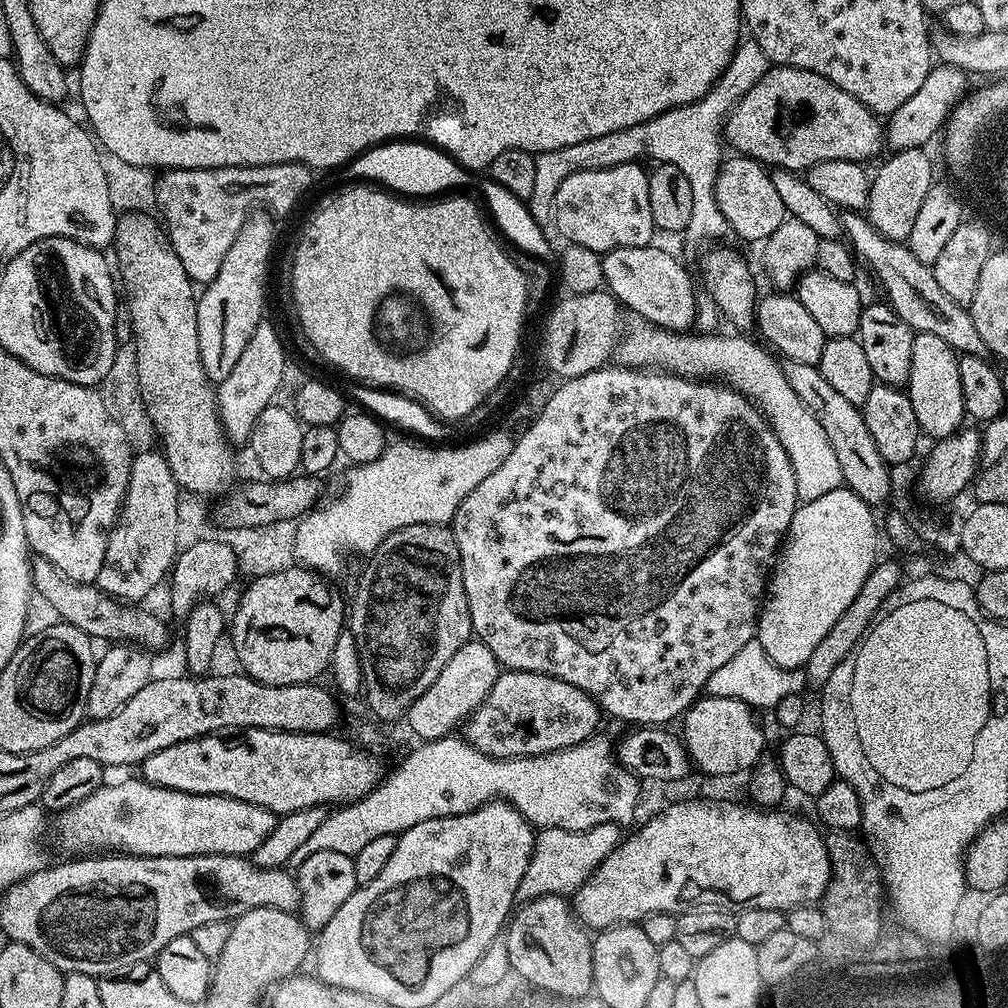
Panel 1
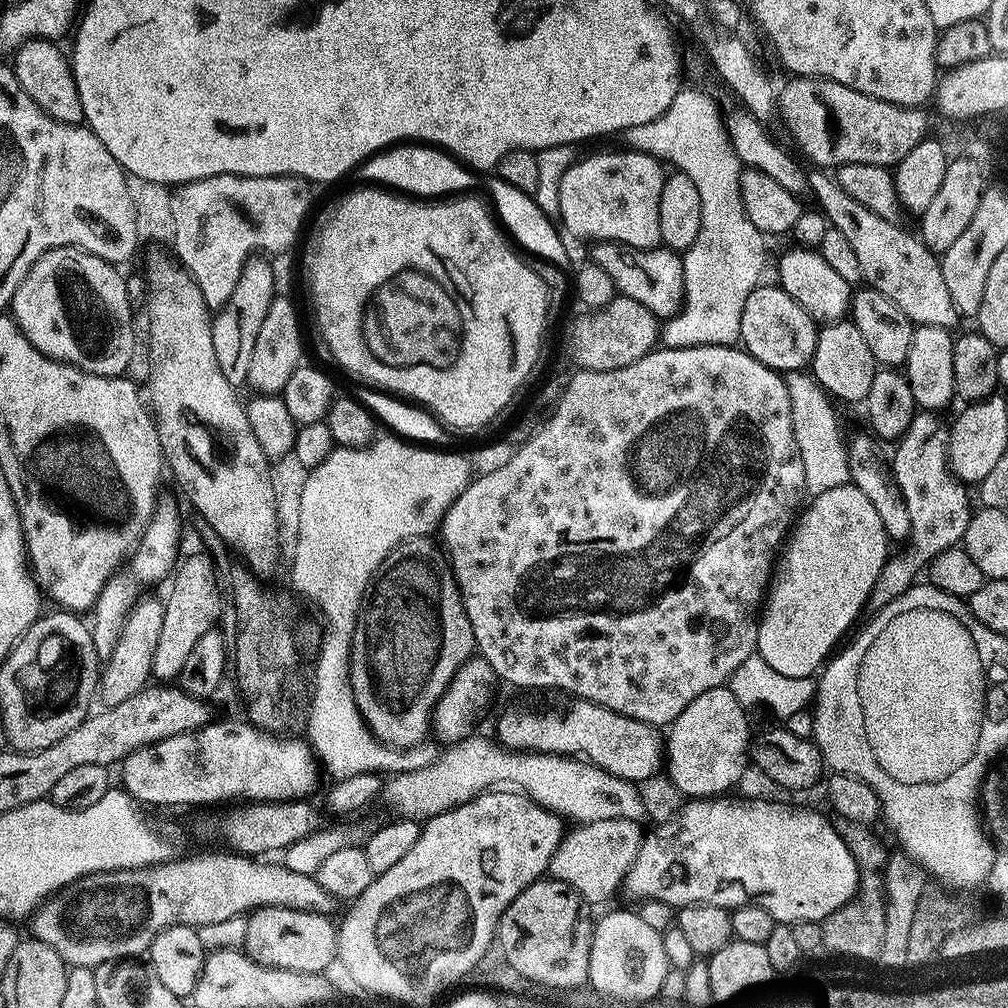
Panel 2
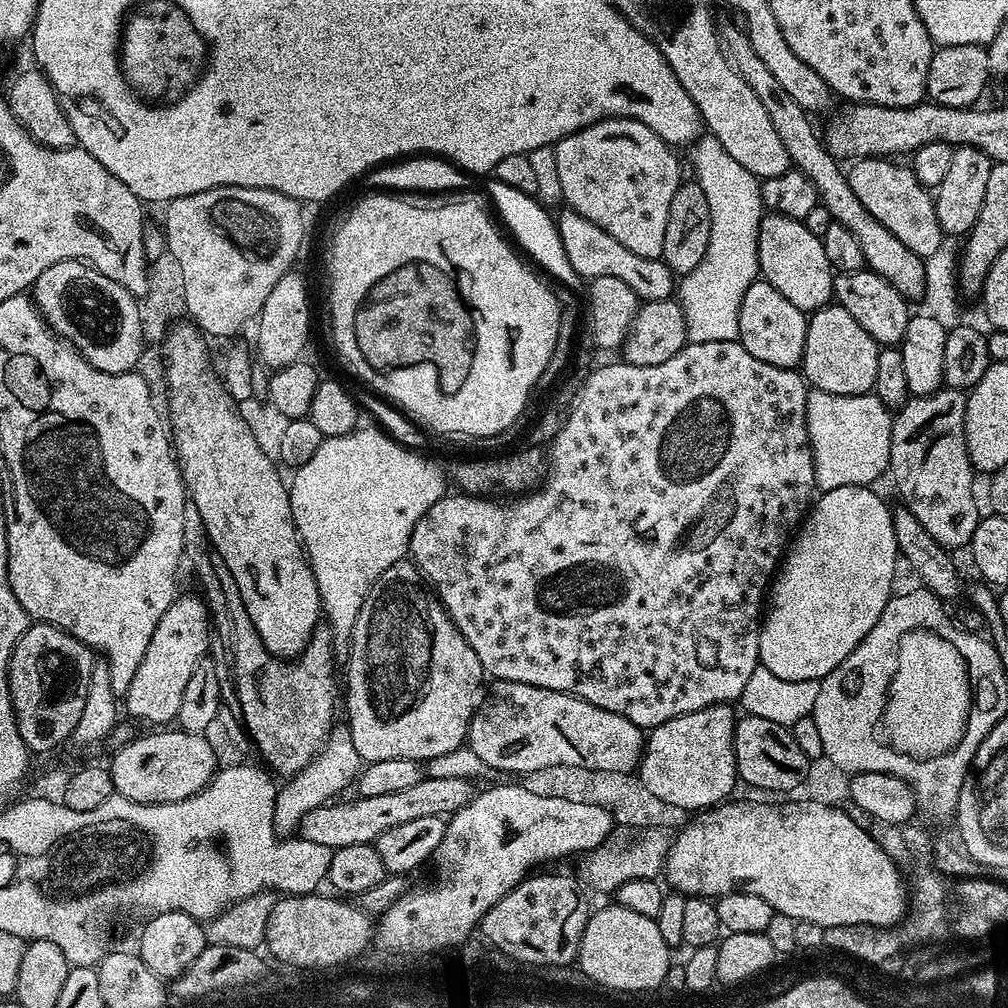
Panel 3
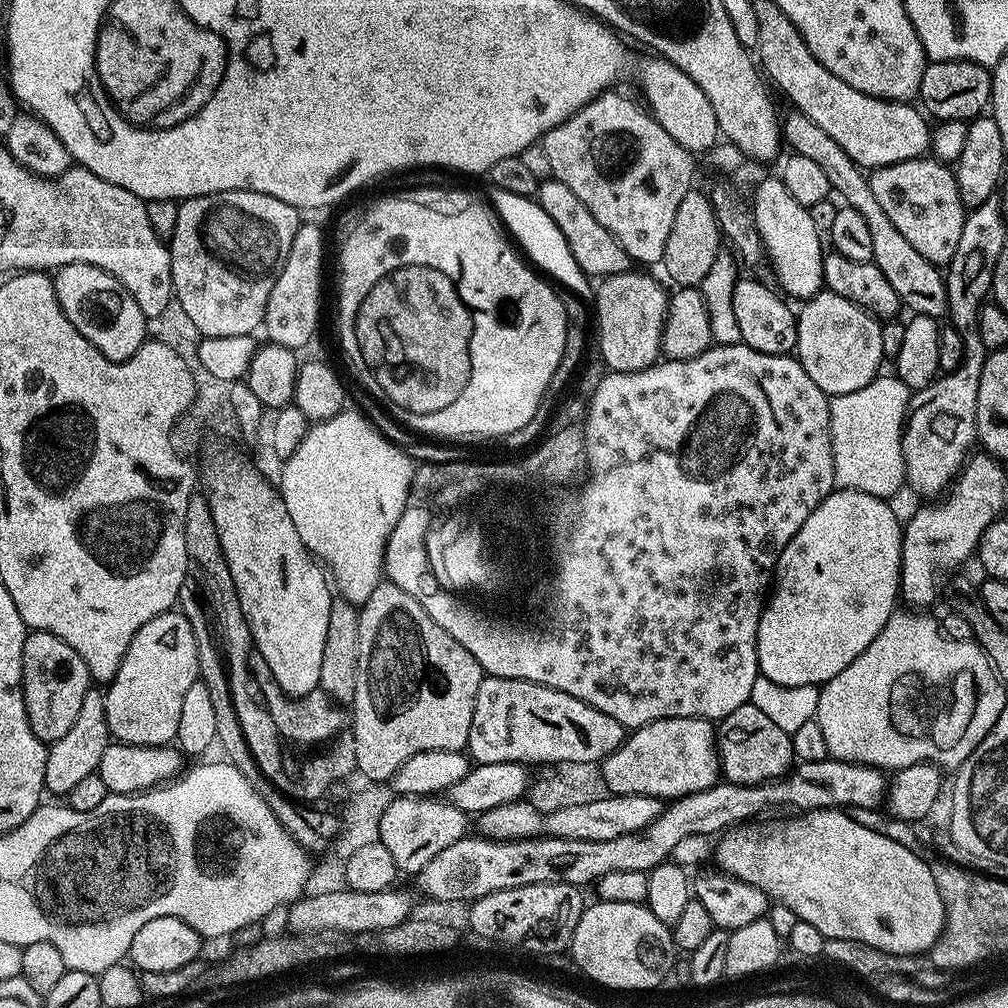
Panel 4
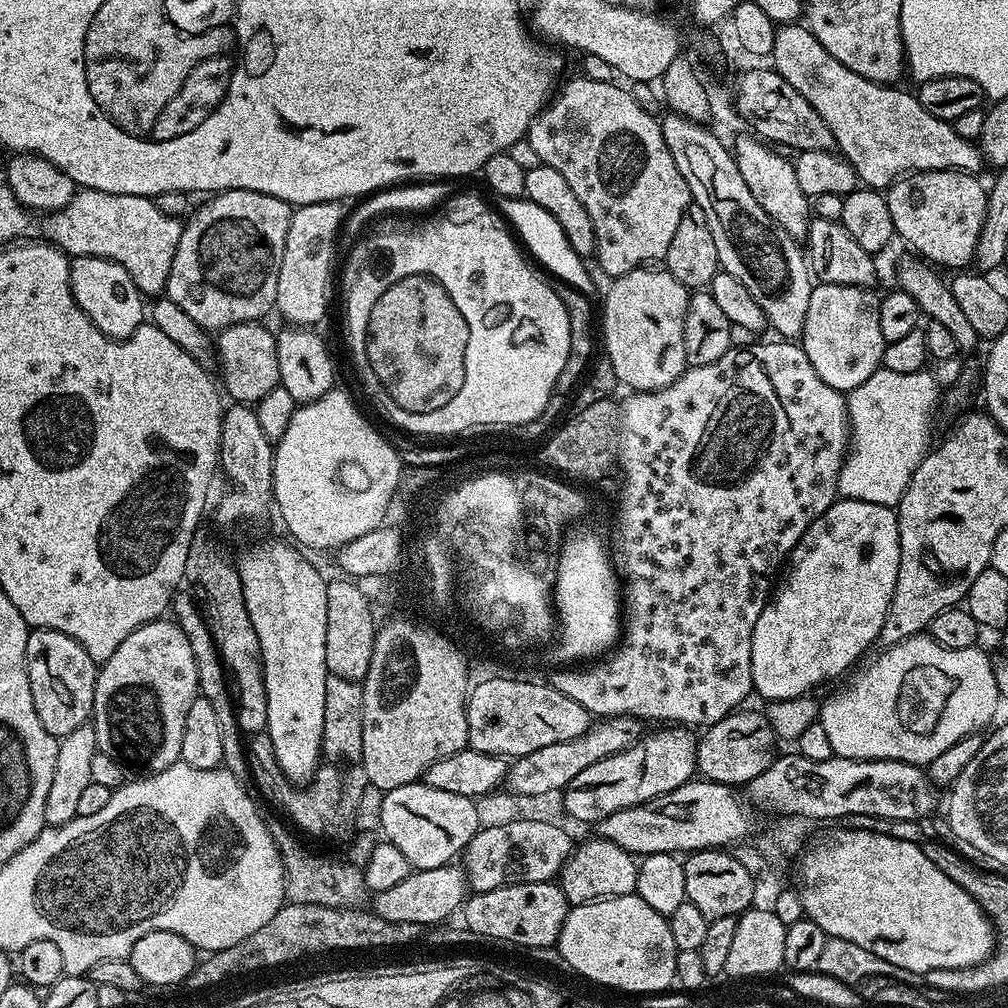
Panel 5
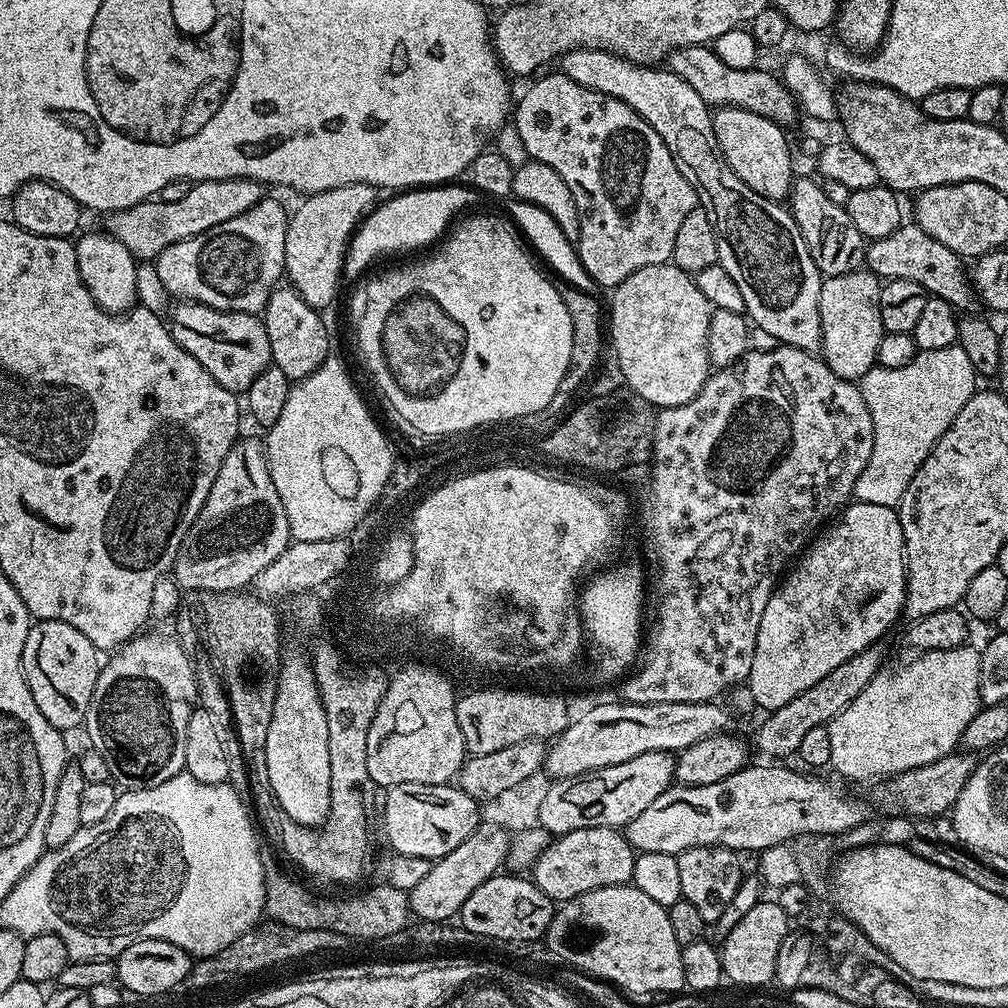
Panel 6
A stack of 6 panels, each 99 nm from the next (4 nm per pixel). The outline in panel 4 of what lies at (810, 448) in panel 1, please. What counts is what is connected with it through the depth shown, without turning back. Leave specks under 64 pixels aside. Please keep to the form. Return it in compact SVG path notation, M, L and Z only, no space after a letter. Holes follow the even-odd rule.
M894 374L877 375L862 390L854 394L833 396L828 401L830 410L830 434L832 435L832 454L836 488L849 488L855 492L865 492L871 496L892 498L901 487L905 487L903 436L905 416L908 415L910 389Z

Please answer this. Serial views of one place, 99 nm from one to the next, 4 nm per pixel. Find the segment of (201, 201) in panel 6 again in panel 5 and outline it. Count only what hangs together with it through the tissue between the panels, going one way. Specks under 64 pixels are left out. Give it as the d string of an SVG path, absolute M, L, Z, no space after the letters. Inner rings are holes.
M80 188L76 197L62 210L43 217L39 235L47 243L74 256L98 256L122 265L134 278L138 290L151 298L165 291L170 266L182 238L184 224L163 212L155 199L134 194L110 194L97 188Z

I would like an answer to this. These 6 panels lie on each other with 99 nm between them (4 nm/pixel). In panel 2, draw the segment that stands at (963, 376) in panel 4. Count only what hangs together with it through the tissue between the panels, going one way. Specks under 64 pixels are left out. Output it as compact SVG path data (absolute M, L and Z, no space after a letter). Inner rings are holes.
M930 410L919 411L911 420L907 433L895 445L894 458L890 463L899 492L906 498L906 508L910 513L910 545L905 551L893 553L884 564L882 573L871 592L869 607L874 610L884 608L906 589L913 587L919 572L928 566L935 556L957 547L964 539L973 509L968 496L969 489L961 483L948 466L949 423Z

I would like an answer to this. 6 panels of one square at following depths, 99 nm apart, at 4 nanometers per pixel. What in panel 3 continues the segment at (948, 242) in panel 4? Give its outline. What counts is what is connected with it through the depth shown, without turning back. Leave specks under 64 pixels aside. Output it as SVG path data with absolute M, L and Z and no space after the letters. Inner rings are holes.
M865 156L857 159L852 169L847 169L846 175L850 190L854 190L854 198L866 206L866 210L898 242L902 242L914 254L921 258L934 253L939 244L945 238L944 231L940 228L938 214L936 213L936 201L933 193L921 184L916 173L912 171L907 163L897 162L892 158L881 158L879 156Z

